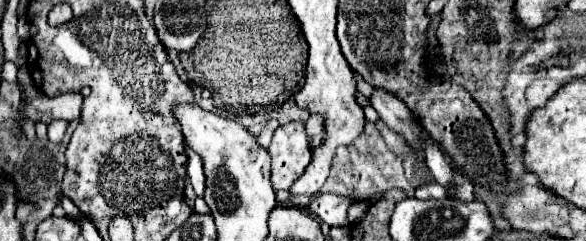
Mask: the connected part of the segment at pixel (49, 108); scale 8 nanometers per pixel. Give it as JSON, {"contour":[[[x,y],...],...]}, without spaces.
{"contour":[[[19,70],[19,80],[23,82],[23,90],[25,90],[25,98],[27,98],[27,108],[23,110],[23,116],[19,120],[21,124],[23,124],[25,116],[31,118],[33,122],[43,120],[45,124],[49,124],[57,118],[79,120],[81,106],[83,106],[81,92],[67,92],[67,94],[49,98],[37,90],[37,86],[33,84],[27,70]]]}

